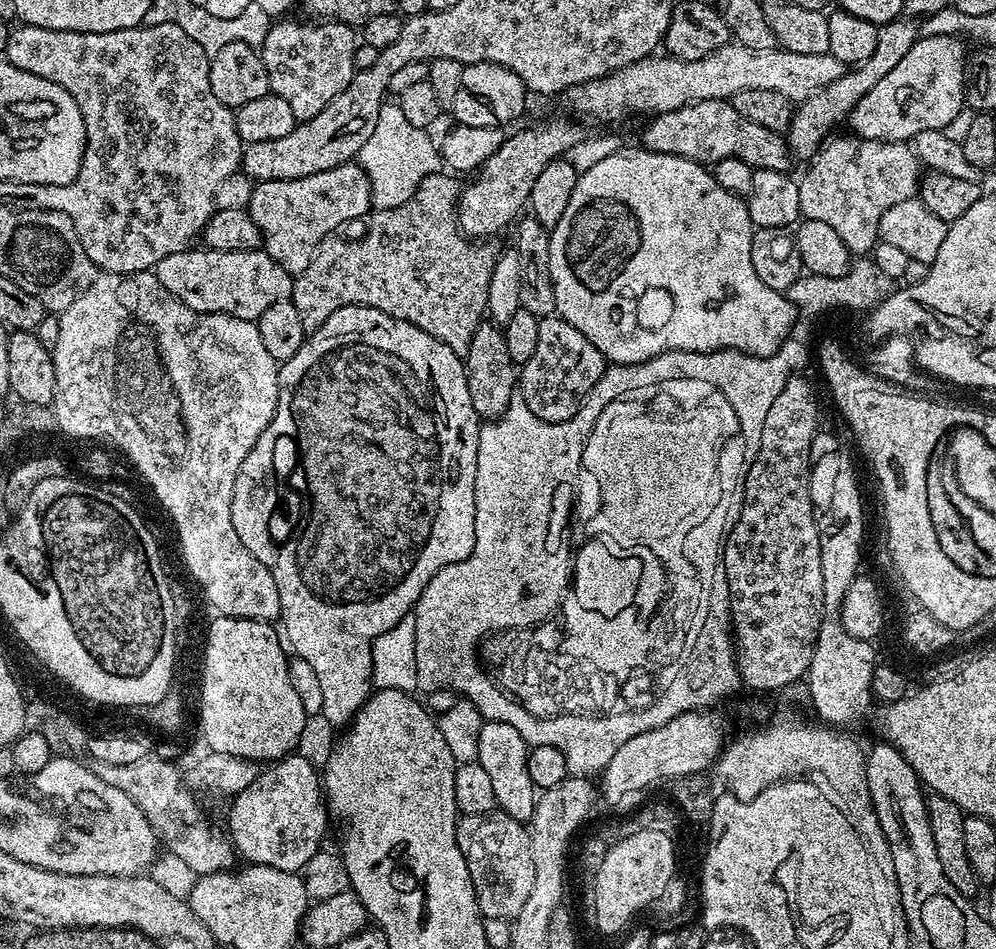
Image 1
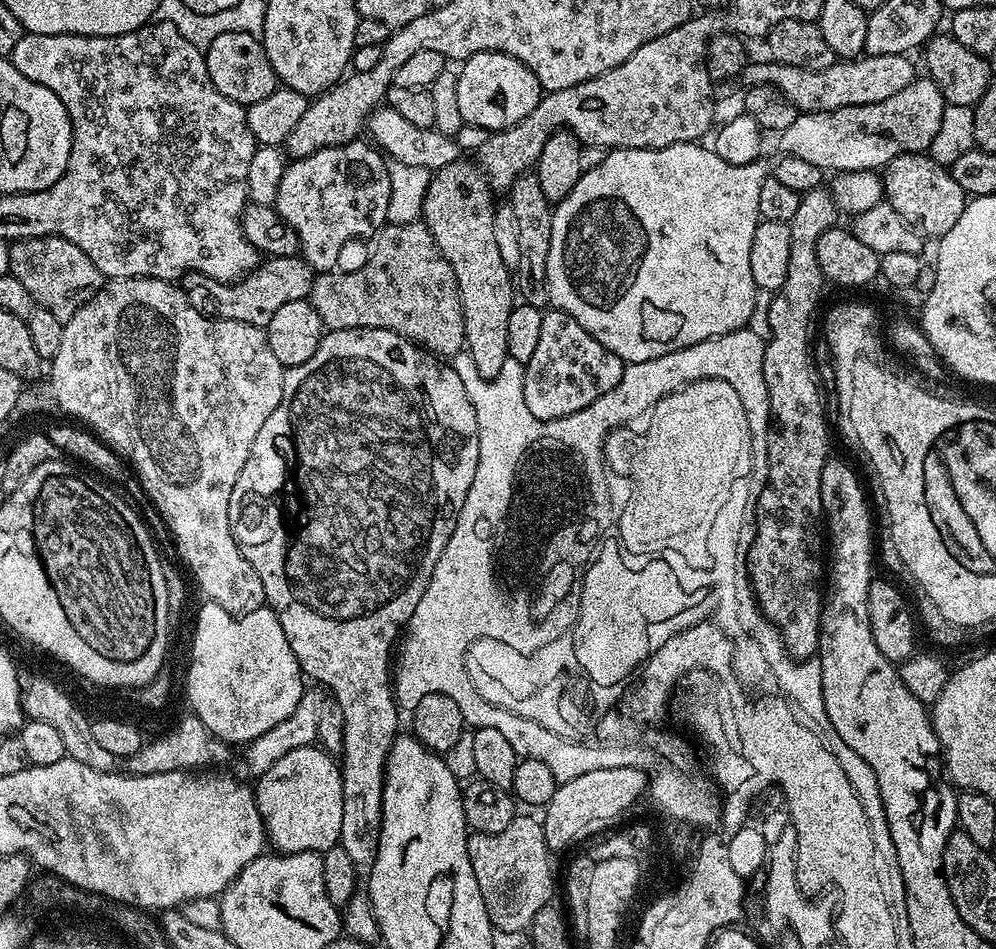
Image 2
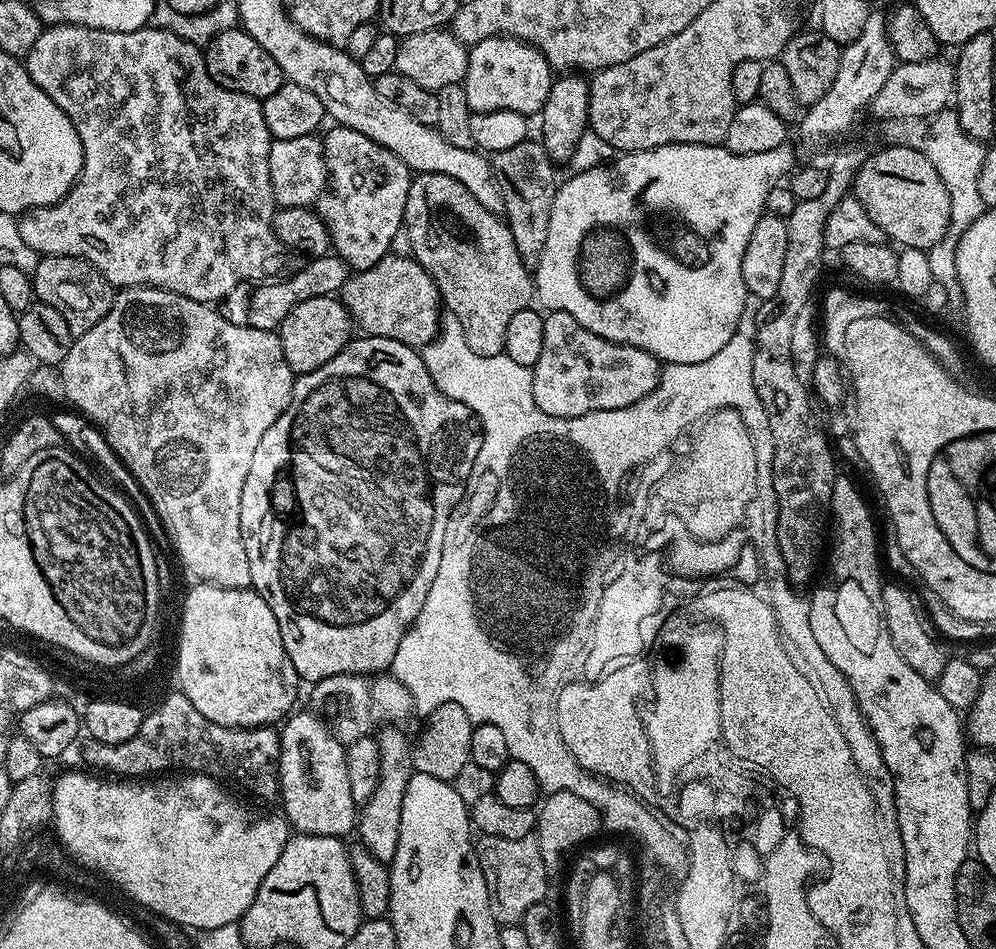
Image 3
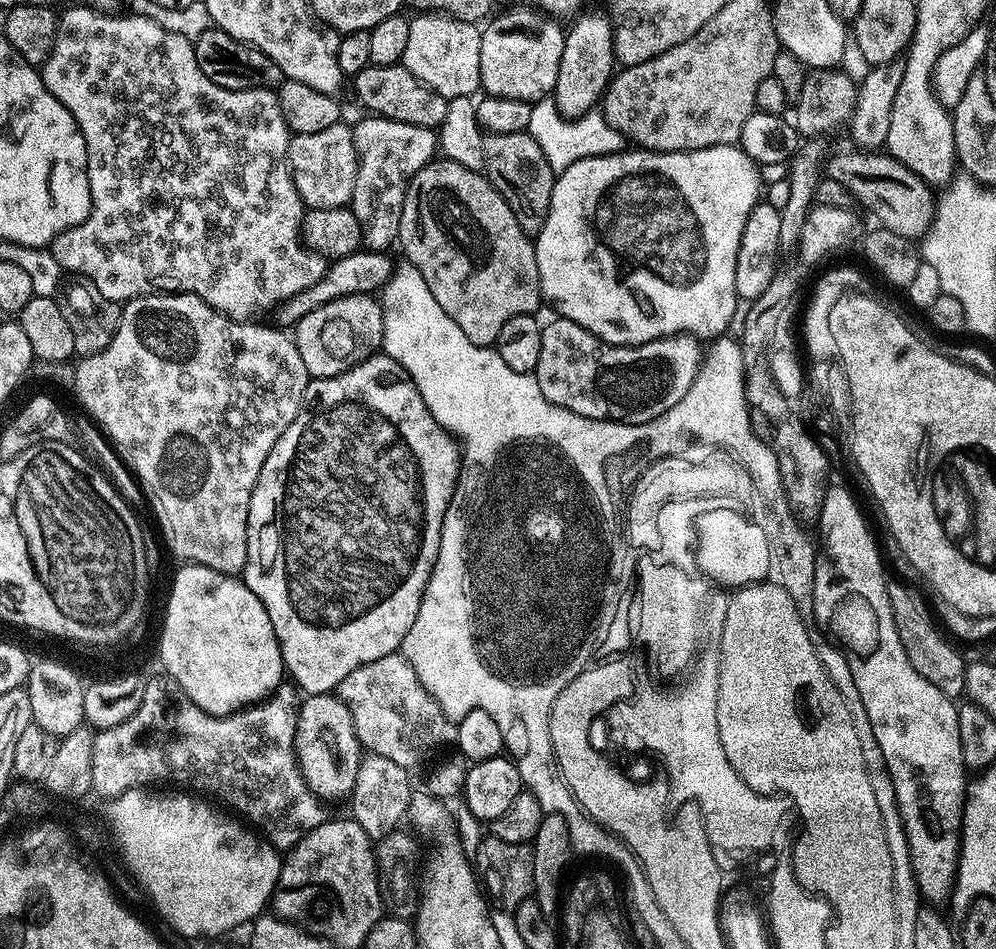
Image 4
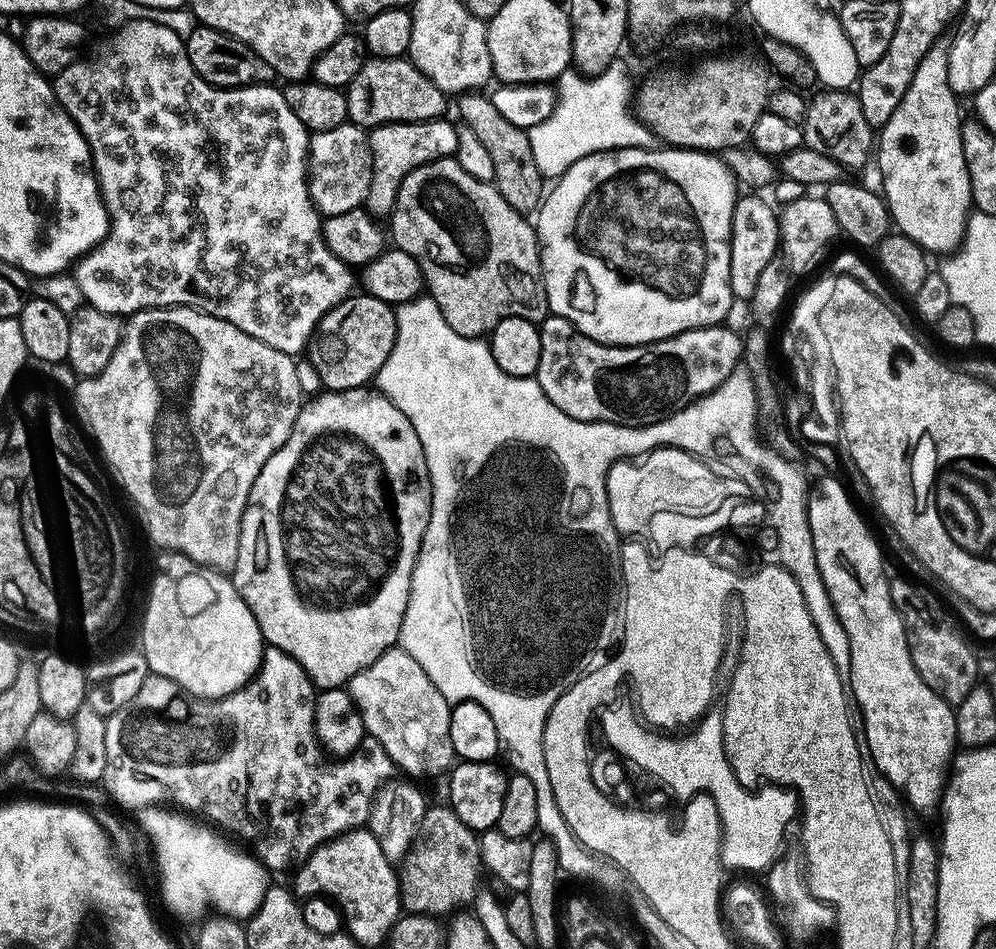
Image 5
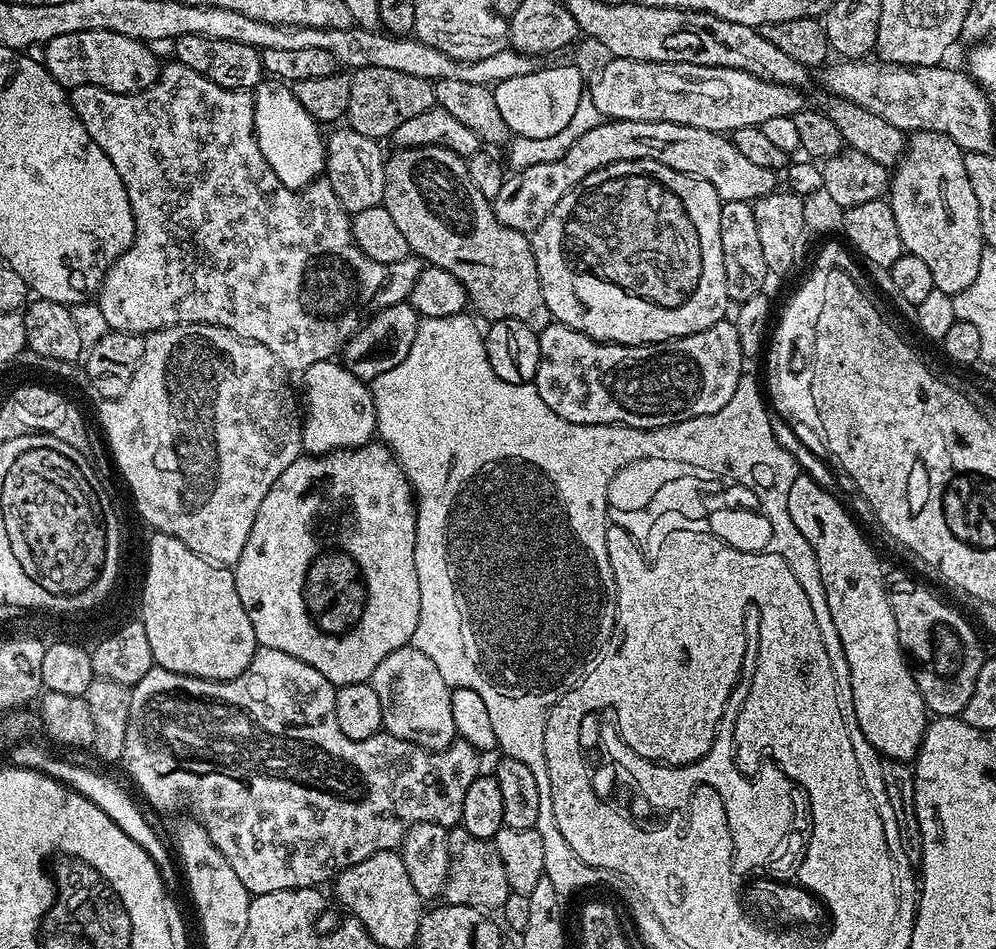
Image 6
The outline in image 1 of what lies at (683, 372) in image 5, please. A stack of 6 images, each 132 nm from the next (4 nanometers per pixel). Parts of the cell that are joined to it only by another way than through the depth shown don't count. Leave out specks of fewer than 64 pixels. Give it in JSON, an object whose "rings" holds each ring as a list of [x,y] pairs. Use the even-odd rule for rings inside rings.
{"rings":[[[559,314],[539,317],[539,322],[538,346],[519,369],[518,392],[539,420],[551,424],[566,422],[578,414],[584,399],[594,390],[598,378],[602,378],[606,361],[598,346],[586,334],[578,334]]]}

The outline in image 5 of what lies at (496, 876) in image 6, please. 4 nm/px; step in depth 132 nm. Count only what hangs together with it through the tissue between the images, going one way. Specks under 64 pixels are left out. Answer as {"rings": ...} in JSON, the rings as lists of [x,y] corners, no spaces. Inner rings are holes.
{"rings":[[[432,806],[427,809],[420,835],[415,844],[412,845],[412,849],[399,871],[400,902],[405,913],[444,918],[447,912],[453,911],[452,913],[455,913],[460,910],[455,910],[455,908],[460,908],[463,904],[471,905],[476,899],[477,892],[481,891],[482,861],[480,859],[479,835],[473,828],[466,826],[466,822],[462,822],[462,818],[458,818],[458,814],[454,814],[452,807],[443,807],[434,808]]]}

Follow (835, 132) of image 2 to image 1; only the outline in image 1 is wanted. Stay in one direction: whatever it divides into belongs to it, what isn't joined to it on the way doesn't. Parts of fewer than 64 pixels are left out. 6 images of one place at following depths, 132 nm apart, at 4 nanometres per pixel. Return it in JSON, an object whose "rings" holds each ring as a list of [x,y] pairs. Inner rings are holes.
{"rings":[[[920,36],[906,58],[885,74],[858,102],[850,117],[851,131],[861,140],[911,141],[922,130],[942,130],[965,111],[965,41],[960,36]]]}

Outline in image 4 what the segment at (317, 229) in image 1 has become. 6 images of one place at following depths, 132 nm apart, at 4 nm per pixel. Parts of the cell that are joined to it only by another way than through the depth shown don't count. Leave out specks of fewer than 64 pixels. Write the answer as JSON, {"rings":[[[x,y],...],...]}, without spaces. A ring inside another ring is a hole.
{"rings":[[[368,114],[363,118],[365,120],[351,125],[357,150],[357,178],[354,179],[350,209],[361,228],[363,247],[369,252],[383,252],[397,243],[408,183],[437,155],[438,132],[385,116]]]}

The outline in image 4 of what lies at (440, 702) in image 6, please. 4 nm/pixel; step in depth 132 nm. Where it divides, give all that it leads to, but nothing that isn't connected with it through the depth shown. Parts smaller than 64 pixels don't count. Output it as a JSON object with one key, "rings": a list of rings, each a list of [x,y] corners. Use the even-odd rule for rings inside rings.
{"rings":[[[393,654],[386,658],[378,658],[378,662],[366,662],[366,666],[358,666],[358,670],[350,670],[350,674],[346,674],[346,678],[342,678],[338,689],[340,701],[350,710],[350,714],[354,718],[354,730],[358,734],[361,745],[369,753],[381,755],[384,758],[390,758],[391,761],[398,763],[400,766],[409,770],[415,769],[415,764],[420,764],[435,748],[440,748],[444,743],[451,741],[454,736],[454,724],[446,718],[446,714],[442,710],[442,706],[438,706],[438,702],[432,697],[422,686],[422,682],[418,678],[418,674],[414,674],[414,666],[410,666],[410,662],[402,654]]]}

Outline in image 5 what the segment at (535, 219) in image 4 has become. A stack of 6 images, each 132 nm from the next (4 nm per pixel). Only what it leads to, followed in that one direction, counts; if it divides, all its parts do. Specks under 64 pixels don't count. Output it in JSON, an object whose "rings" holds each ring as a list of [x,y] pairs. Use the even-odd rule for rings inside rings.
{"rings":[[[480,90],[463,93],[455,101],[454,112],[461,116],[463,127],[474,130],[474,134],[486,146],[491,160],[494,162],[494,174],[496,189],[514,206],[514,210],[525,214],[532,214],[539,209],[546,195],[546,177],[534,166],[534,154],[530,154],[530,138],[525,129],[514,126],[514,122],[508,121],[494,106],[491,95]]]}

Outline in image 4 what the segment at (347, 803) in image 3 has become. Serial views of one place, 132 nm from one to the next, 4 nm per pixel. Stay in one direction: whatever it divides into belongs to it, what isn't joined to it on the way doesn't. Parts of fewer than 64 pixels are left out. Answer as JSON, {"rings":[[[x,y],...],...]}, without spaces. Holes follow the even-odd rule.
{"rings":[[[332,692],[308,694],[301,699],[296,727],[296,760],[304,781],[321,801],[340,800],[351,793],[362,757],[362,745],[354,730],[354,718],[339,695]]]}

